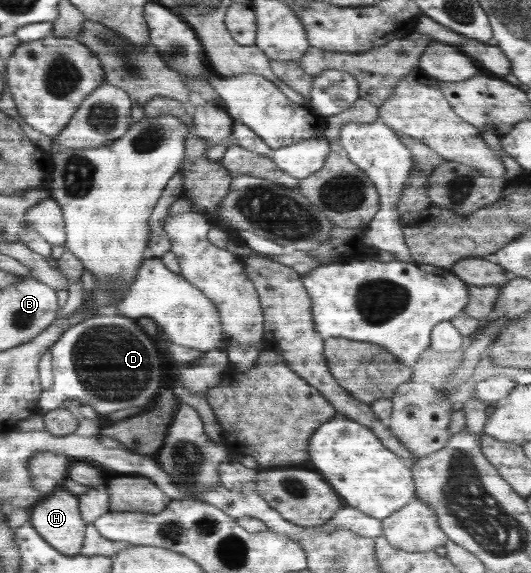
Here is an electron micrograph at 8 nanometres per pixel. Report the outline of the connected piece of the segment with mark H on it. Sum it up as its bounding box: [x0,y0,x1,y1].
[30,487,87,556]

